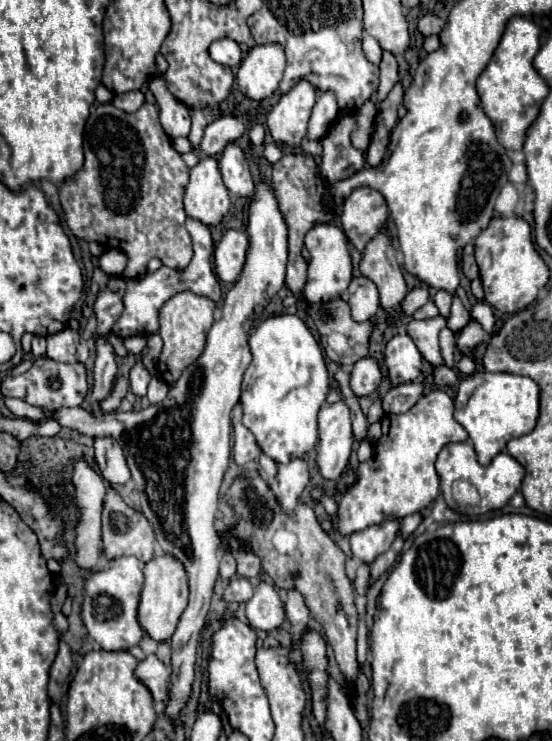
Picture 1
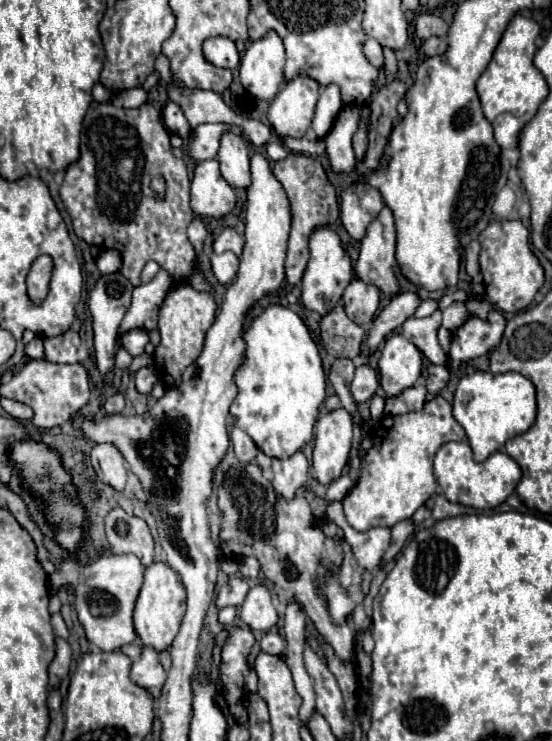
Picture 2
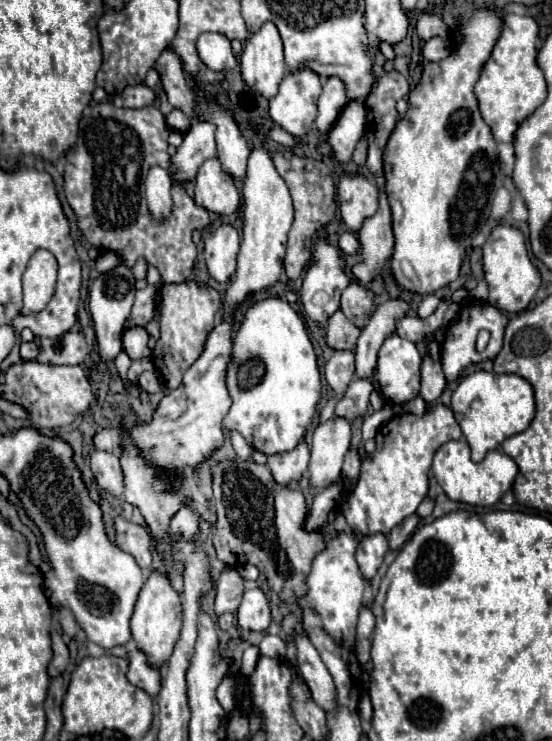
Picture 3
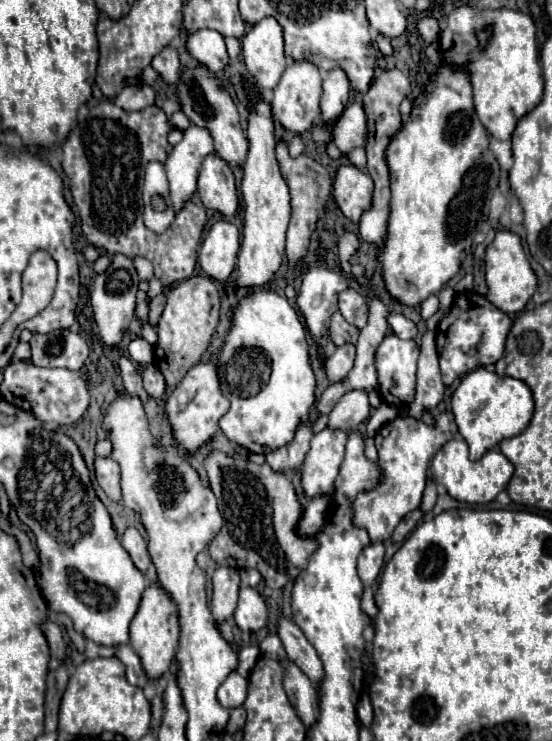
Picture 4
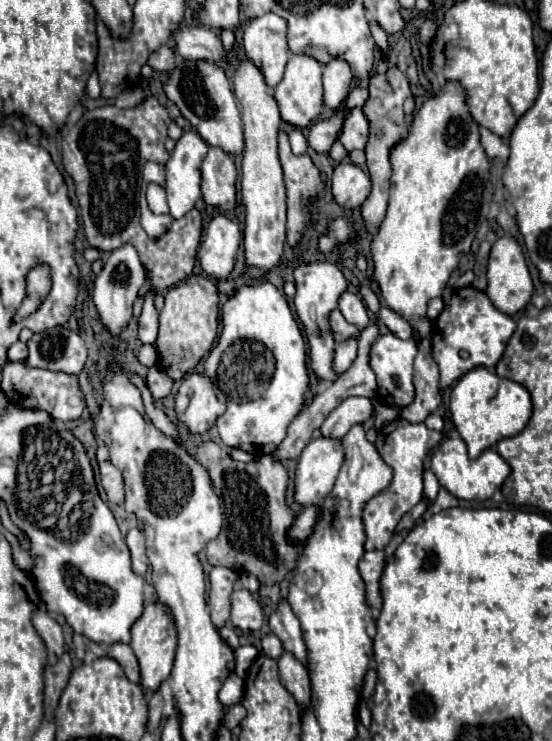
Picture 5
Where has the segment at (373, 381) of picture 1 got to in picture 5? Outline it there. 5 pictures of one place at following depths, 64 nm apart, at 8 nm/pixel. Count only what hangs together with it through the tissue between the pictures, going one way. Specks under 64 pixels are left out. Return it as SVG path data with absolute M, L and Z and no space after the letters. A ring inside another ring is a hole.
M352 396L328 414L328 418L320 426L320 432L326 438L342 438L354 424L366 422L372 416L372 410L374 408L368 398Z

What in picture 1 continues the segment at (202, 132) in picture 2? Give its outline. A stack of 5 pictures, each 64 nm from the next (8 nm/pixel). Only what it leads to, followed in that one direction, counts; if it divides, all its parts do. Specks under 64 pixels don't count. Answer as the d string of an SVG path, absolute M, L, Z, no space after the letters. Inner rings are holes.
M222 116L222 118L214 120L212 124L208 124L208 128L204 128L204 136L202 136L198 150L204 156L214 156L214 154L222 152L222 148L228 142L238 140L246 130L248 130L246 118L242 118L242 116Z

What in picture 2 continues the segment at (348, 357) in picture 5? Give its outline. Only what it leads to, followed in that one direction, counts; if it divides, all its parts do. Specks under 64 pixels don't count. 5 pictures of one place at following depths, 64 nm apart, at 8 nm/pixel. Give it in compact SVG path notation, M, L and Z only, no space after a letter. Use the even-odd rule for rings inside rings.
M336 358L330 366L330 374L328 374L328 380L332 384L332 388L336 390L342 406L350 412L350 416L354 418L354 422L358 422L358 410L356 410L356 404L354 404L354 398L350 394L350 382L354 378L354 362L350 358Z

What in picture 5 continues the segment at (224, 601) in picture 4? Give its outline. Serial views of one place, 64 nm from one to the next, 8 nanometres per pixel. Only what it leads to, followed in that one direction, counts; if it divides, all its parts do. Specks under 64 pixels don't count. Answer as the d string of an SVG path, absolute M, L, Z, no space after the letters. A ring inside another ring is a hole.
M212 568L208 610L212 624L222 628L230 618L230 594L236 586L236 572L230 568Z

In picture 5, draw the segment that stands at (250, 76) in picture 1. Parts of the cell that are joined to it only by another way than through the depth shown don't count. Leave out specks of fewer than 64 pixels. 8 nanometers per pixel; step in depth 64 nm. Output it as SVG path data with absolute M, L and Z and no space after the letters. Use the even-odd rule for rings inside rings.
M274 12L252 18L244 28L246 56L262 70L270 88L276 88L276 84L282 80L284 66L290 58L286 30L286 20Z

